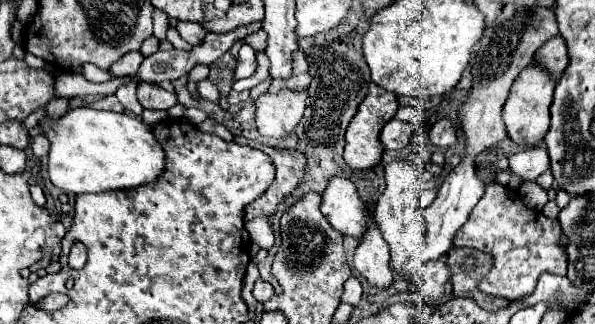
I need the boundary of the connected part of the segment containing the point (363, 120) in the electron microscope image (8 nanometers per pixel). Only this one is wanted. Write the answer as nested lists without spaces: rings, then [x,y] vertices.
[[[372,83],[370,91],[368,91],[368,99],[364,99],[364,103],[360,103],[360,111],[354,115],[352,123],[346,129],[346,147],[344,147],[344,161],[352,167],[352,169],[372,169],[382,161],[384,155],[384,147],[380,143],[380,131],[382,127],[396,115],[398,111],[398,99],[394,93],[378,87]]]

